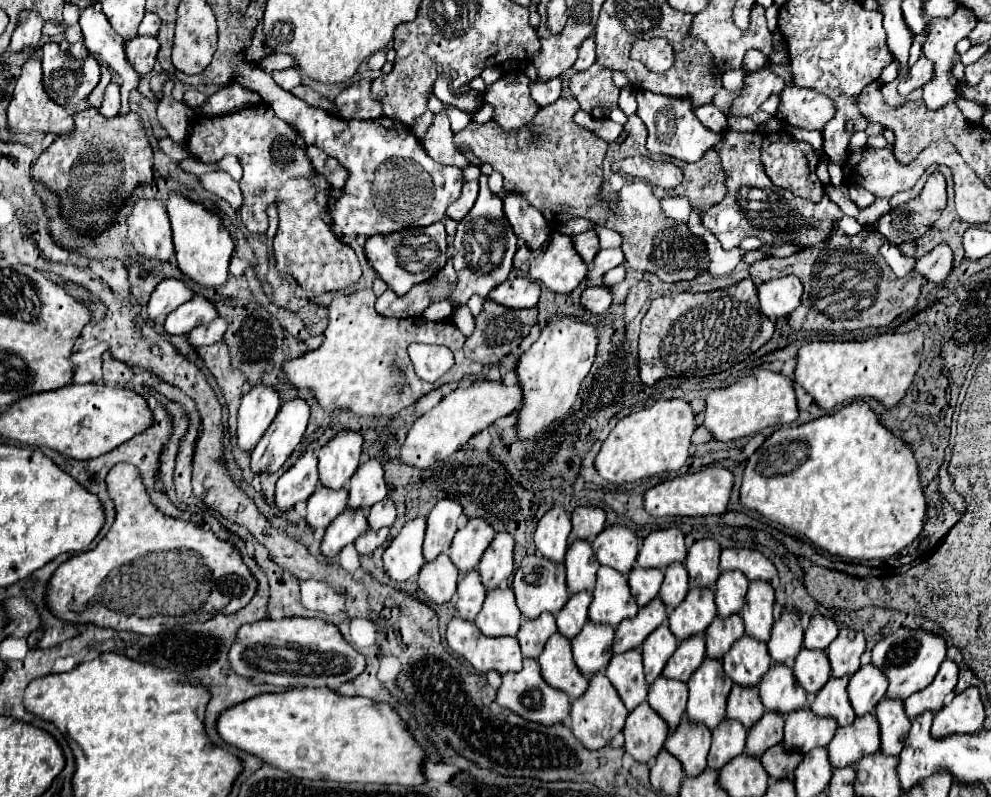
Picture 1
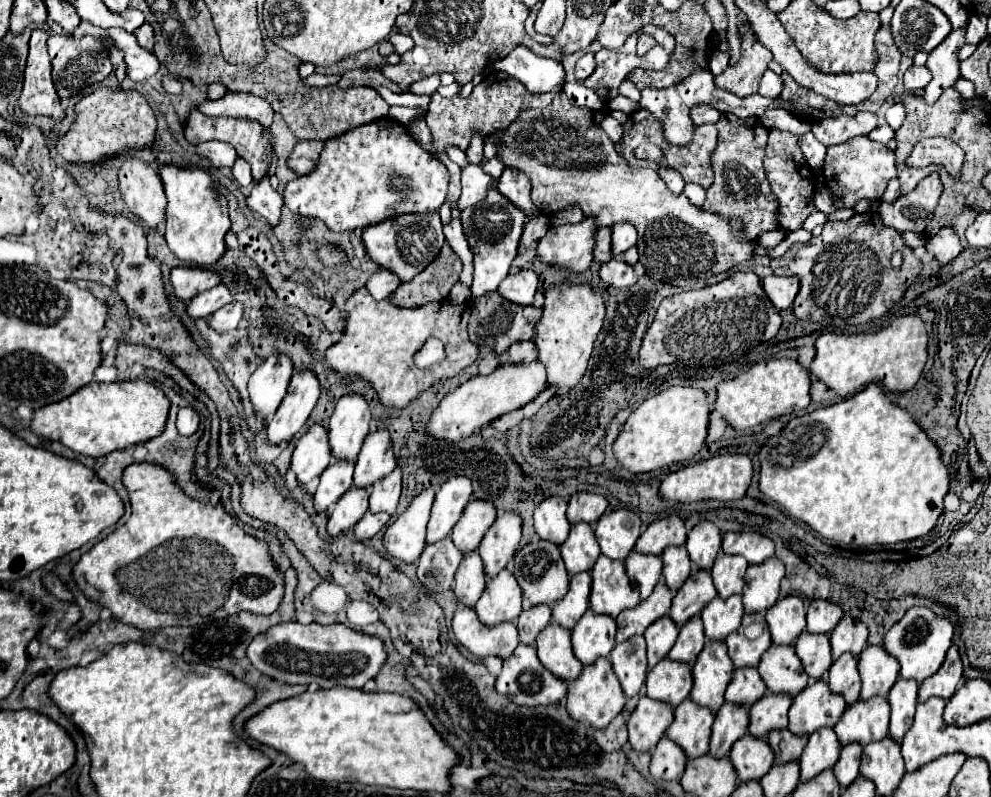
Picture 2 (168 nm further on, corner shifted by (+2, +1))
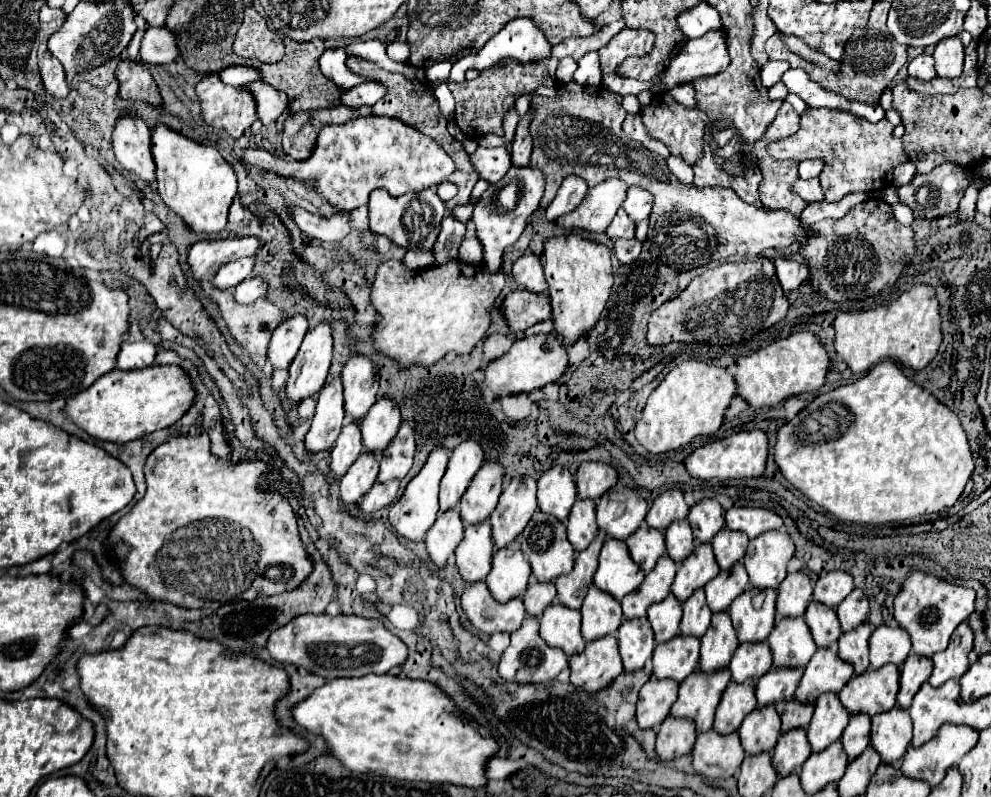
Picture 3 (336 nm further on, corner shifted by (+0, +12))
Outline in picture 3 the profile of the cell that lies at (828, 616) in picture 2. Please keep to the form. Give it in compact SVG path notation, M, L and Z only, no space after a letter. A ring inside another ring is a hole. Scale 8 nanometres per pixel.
M831 572L817 580L813 600L831 608L837 608L853 590L853 578L845 572Z

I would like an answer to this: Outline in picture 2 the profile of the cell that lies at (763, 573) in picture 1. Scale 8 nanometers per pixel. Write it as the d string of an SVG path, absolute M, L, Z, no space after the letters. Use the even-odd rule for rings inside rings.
M725 533L723 551L727 555L743 555L751 565L759 565L765 559L773 557L775 543L761 533Z

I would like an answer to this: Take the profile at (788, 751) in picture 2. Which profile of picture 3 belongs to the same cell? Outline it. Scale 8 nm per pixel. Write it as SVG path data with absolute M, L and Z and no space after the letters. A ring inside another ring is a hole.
M779 702L775 706L781 716L781 734L787 734L795 728L807 728L813 716L813 706L799 706L799 702Z

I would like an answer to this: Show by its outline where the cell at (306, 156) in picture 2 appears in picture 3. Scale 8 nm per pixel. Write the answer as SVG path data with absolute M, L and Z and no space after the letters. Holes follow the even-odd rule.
M339 106L335 110L319 110L317 114L291 114L283 126L283 152L291 156L293 160L303 160L307 154L311 154L315 146L315 138L319 130L333 120L351 120L359 116L367 116L371 112L371 106L361 108L349 108Z

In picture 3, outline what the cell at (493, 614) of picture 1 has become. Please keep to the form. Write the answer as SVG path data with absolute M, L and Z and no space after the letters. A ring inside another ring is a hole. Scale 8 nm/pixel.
M511 542L503 550L497 550L493 554L493 568L485 578L485 584L491 592L491 596L505 604L513 598L519 598L525 594L527 580L531 574L529 562L523 558L519 550L519 542Z

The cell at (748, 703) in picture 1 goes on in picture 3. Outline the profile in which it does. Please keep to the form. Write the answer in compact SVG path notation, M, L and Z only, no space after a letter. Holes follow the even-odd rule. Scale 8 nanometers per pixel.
M763 642L763 646L739 646L729 664L731 680L739 684L749 678L757 680L771 670L771 664L771 650L767 650L767 642Z

